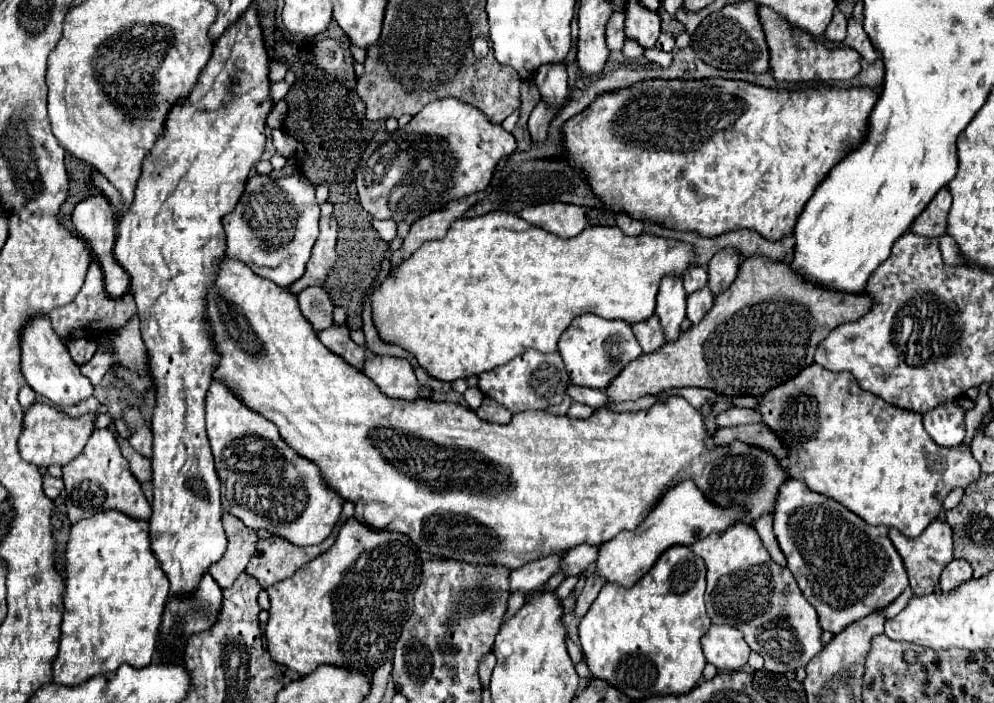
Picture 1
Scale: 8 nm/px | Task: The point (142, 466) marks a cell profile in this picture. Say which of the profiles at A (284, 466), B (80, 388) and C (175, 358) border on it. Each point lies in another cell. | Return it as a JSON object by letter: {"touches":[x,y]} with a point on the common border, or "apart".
{"A":"apart","B":"apart","C":{"touches":[151,468]}}

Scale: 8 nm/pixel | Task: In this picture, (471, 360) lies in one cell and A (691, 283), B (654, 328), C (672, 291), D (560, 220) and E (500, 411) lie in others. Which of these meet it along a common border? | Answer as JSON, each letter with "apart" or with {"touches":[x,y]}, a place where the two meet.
{"A":{"touches":[686,269]},"B":{"touches":[643,319]},"C":{"touches":[658,287]},"D":{"touches":[549,231]},"E":"apart"}

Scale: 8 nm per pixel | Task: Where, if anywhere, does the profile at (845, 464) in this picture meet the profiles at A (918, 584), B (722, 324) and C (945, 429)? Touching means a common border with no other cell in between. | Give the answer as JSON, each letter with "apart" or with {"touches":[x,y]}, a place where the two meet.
{"A":{"touches":[912,537]},"B":{"touches":[786,380]},"C":{"touches":[933,439]}}

